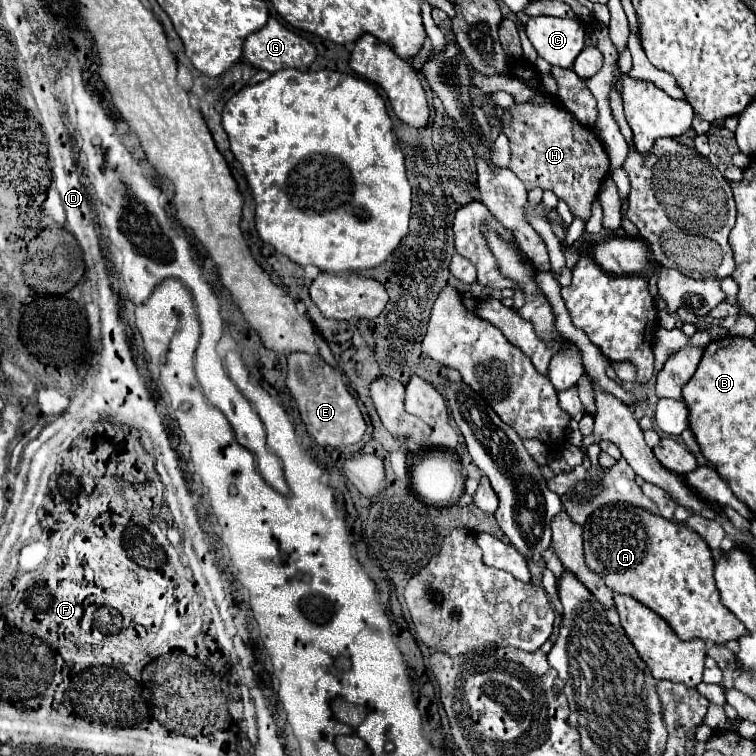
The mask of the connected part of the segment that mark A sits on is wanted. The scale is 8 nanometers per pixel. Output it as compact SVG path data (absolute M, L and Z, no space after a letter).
M610 503L596 509L590 515L590 519L586 519L584 553L586 553L586 563L590 571L598 573L614 593L630 595L636 601L650 607L652 611L656 611L684 641L704 639L706 643L722 645L746 633L746 627L720 601L720 591L712 575L714 559L712 559L710 547L704 543L704 539L696 531L688 529L684 523L668 521L660 515L654 515L630 503Z

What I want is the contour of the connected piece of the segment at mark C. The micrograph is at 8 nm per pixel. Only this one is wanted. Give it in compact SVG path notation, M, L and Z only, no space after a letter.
M530 17L524 29L536 53L556 67L572 67L584 47L586 31L578 19Z

